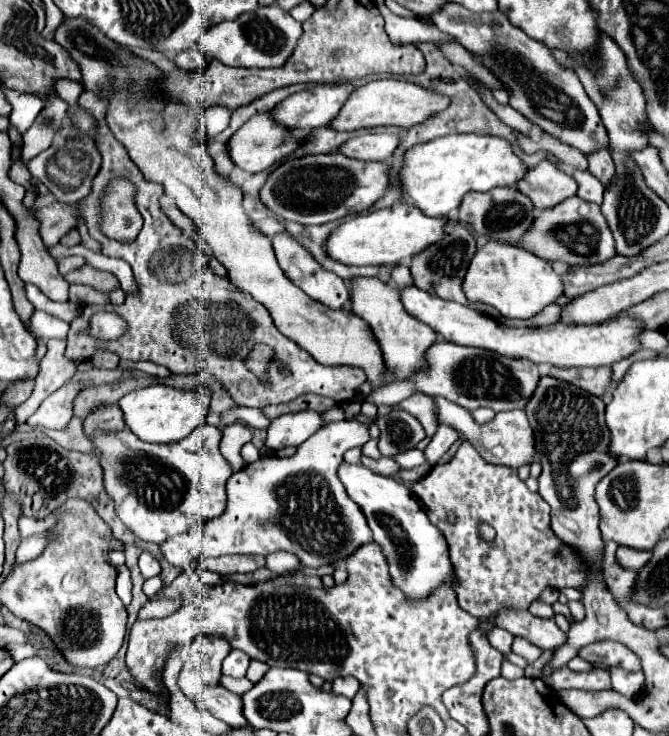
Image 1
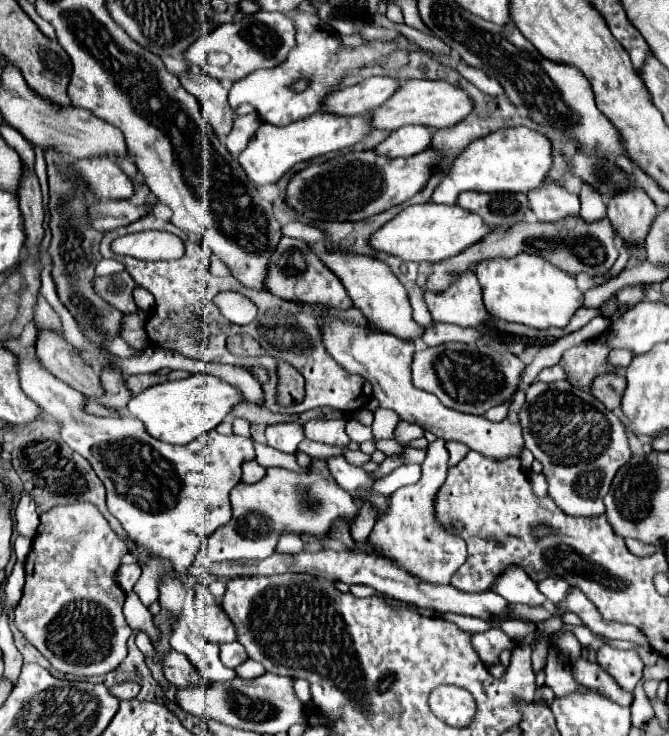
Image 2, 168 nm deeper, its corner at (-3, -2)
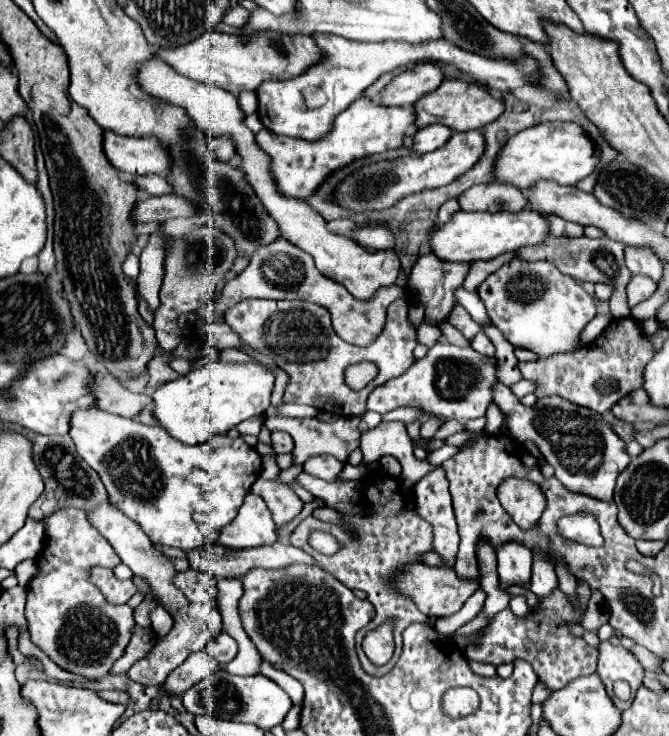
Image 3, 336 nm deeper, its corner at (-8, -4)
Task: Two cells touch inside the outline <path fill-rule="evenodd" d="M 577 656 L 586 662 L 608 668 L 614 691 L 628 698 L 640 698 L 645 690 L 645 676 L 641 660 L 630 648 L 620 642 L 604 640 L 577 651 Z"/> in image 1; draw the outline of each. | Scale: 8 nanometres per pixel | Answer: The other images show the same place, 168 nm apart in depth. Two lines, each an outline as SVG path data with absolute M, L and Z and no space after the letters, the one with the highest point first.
M604 640L577 651L577 656L586 662L597 663L599 667L619 667L623 670L641 671L641 660L630 648L620 642Z
M609 667L608 669L614 691L632 699L641 697L645 690L645 676L642 670L629 671L619 667Z

